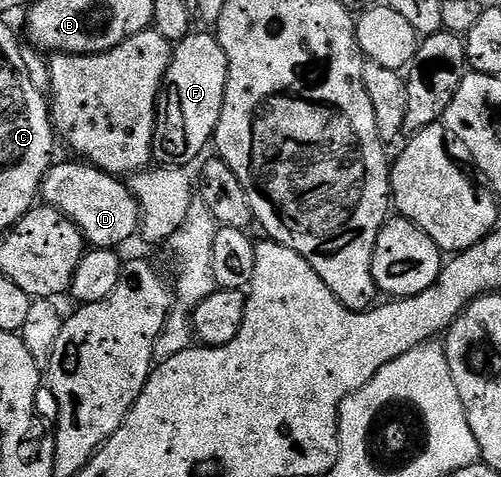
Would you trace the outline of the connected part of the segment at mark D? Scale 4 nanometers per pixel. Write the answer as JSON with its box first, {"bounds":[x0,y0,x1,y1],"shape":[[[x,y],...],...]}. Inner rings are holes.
{"bounds":[39,161,140,249],"shape":[[[74,161],[75,163],[56,162],[47,170],[47,176],[39,187],[39,194],[46,206],[57,209],[69,221],[77,225],[77,229],[83,234],[84,240],[95,249],[119,249],[122,243],[127,243],[136,237],[137,228],[140,226],[139,207],[130,195],[126,182],[122,178],[109,175],[105,171],[92,167],[86,161]]]}

